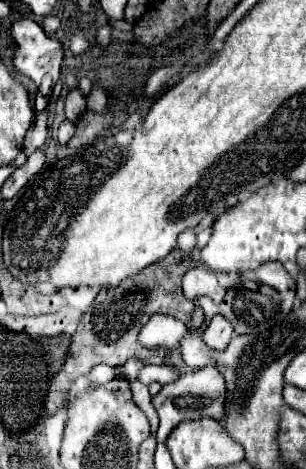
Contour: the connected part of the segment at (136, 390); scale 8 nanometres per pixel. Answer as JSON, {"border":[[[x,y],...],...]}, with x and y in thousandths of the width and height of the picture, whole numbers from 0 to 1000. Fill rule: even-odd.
{"border":[[[425,812],[425,829],[431,829],[431,846],[438,846],[438,859],[490,889],[490,906],[497,906],[497,919],[510,923],[516,919],[516,885],[510,876],[497,872],[497,859],[490,859],[490,838],[484,838],[484,825],[458,812]]]}

